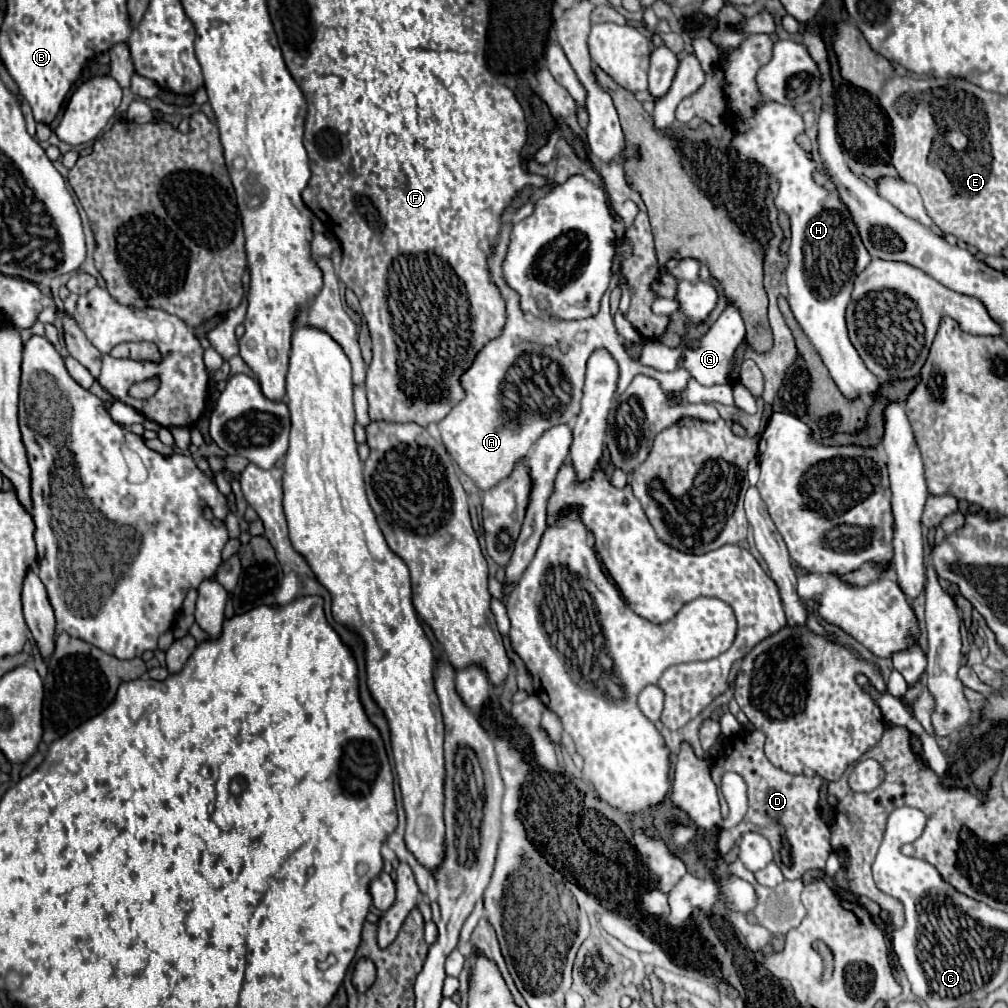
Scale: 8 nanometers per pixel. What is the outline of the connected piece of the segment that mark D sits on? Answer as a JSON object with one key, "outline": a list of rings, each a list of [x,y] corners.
{"outline":[[[751,731],[747,735],[733,737],[727,743],[725,753],[711,767],[715,779],[721,779],[725,771],[739,773],[747,783],[747,795],[749,795],[747,815],[733,829],[725,829],[719,833],[717,849],[721,855],[727,855],[727,851],[737,843],[743,831],[757,831],[771,843],[771,849],[775,853],[775,863],[783,871],[785,879],[801,879],[803,873],[809,869],[825,869],[825,861],[833,853],[831,831],[817,811],[819,789],[823,779],[789,775],[777,769],[763,753],[763,739],[765,735],[761,731]]]}

